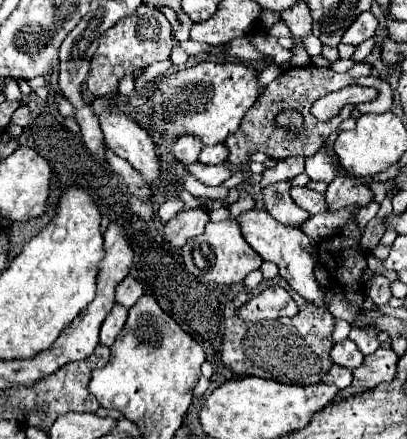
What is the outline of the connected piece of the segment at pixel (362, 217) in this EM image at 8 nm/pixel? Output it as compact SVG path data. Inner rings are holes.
M372 201L369 205L366 207L362 207L356 214L356 222L358 228L362 229L366 226L368 221L371 220L371 218L374 218L376 216L378 210L380 208L380 205L376 203L375 201Z

